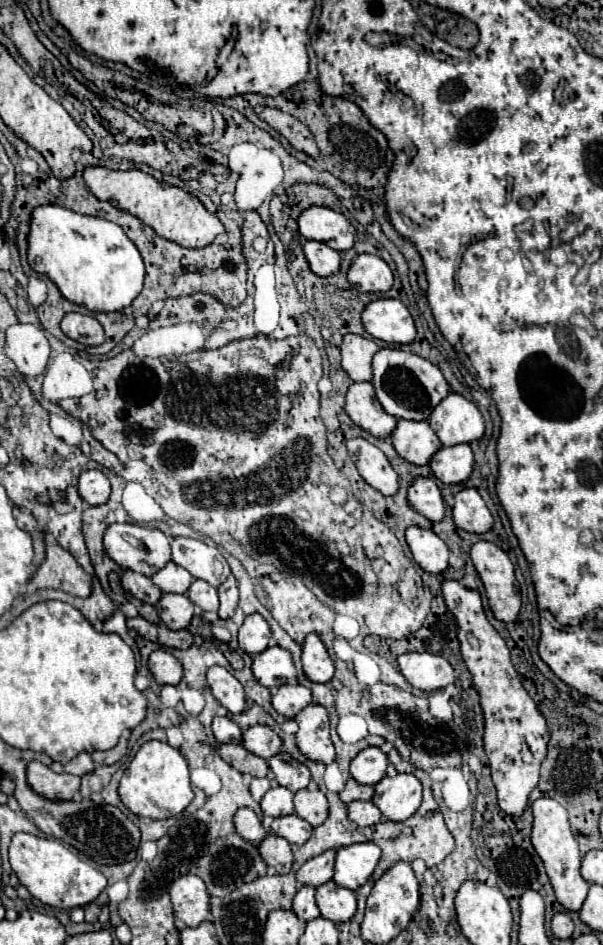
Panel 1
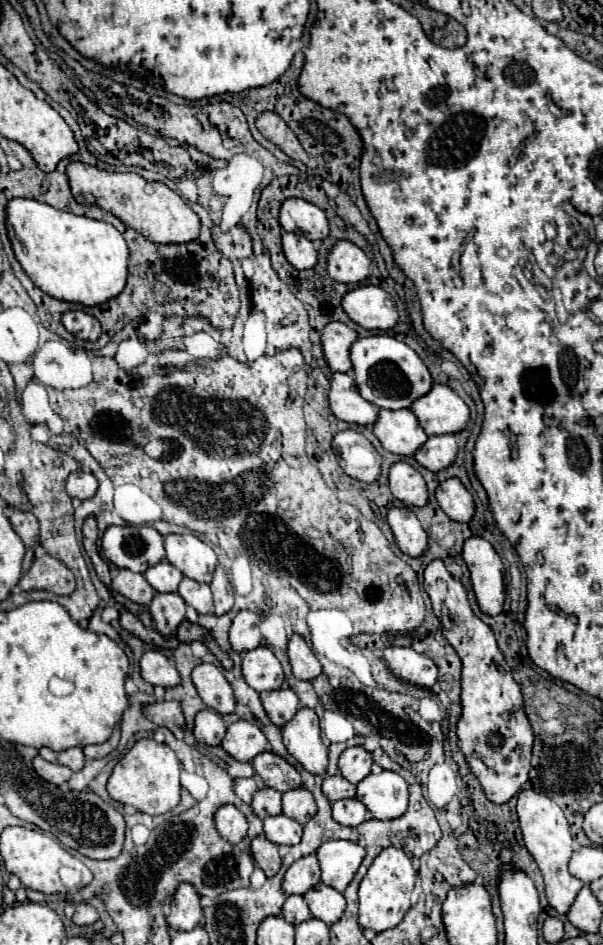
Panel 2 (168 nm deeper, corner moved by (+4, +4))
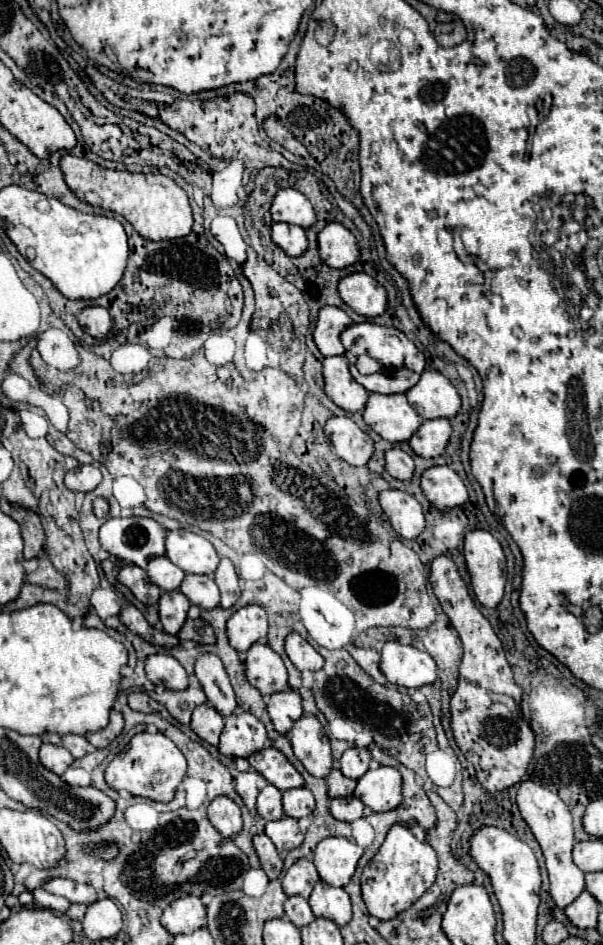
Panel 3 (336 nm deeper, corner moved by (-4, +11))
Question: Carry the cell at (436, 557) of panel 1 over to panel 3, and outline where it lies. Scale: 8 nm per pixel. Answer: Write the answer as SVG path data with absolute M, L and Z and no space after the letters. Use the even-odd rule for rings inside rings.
M383 490L379 492L379 504L399 536L417 538L425 528L421 504L411 494L401 490Z

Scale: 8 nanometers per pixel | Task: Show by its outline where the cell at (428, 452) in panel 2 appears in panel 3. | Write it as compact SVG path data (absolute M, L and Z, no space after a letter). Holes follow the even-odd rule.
M447 418L423 420L417 432L409 438L409 446L417 456L435 458L445 452L449 436L451 436L451 424Z

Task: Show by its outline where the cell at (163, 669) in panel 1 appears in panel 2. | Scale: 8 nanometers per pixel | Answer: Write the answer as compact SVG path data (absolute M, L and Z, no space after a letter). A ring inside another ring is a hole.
M147 651L141 657L141 677L151 685L161 685L165 689L179 683L179 671L161 651Z

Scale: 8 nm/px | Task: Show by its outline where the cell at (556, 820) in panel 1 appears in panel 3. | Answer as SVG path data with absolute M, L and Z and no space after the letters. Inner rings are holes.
M527 780L521 782L519 790L517 790L517 806L519 812L523 816L523 820L527 822L527 826L531 828L533 836L537 838L543 856L545 856L545 864L547 864L547 872L549 872L549 890L551 890L551 898L555 900L555 904L559 908L567 908L581 892L583 892L583 882L585 882L585 874L575 866L573 858L571 858L571 848L575 844L575 836L573 836L573 820L571 820L571 812L567 808L567 804L553 792L549 792L547 788Z

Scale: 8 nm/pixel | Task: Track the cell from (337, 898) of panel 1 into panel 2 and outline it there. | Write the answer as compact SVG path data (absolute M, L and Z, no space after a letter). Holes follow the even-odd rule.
M317 883L303 897L305 897L313 917L325 921L327 925L333 925L335 921L339 921L345 911L343 893L339 893L337 889L331 889L325 883Z

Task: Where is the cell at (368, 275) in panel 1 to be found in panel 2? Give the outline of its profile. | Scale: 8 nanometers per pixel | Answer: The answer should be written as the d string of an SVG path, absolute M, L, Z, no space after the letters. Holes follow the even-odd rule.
M339 241L327 259L327 273L339 283L359 283L371 277L371 259L351 241Z

